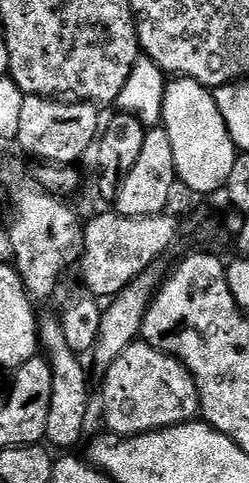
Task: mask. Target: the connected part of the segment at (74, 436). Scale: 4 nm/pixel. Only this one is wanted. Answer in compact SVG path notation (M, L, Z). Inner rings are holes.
M43 315L38 322L38 343L44 353L44 359L50 363L52 370L52 398L48 406L48 422L46 423L45 443L51 449L66 448L62 450L74 450L74 447L82 440L82 431L86 428L86 415L90 412L90 380L86 377L86 368L81 364L79 353L68 346L68 341L64 338L62 321L57 315Z

